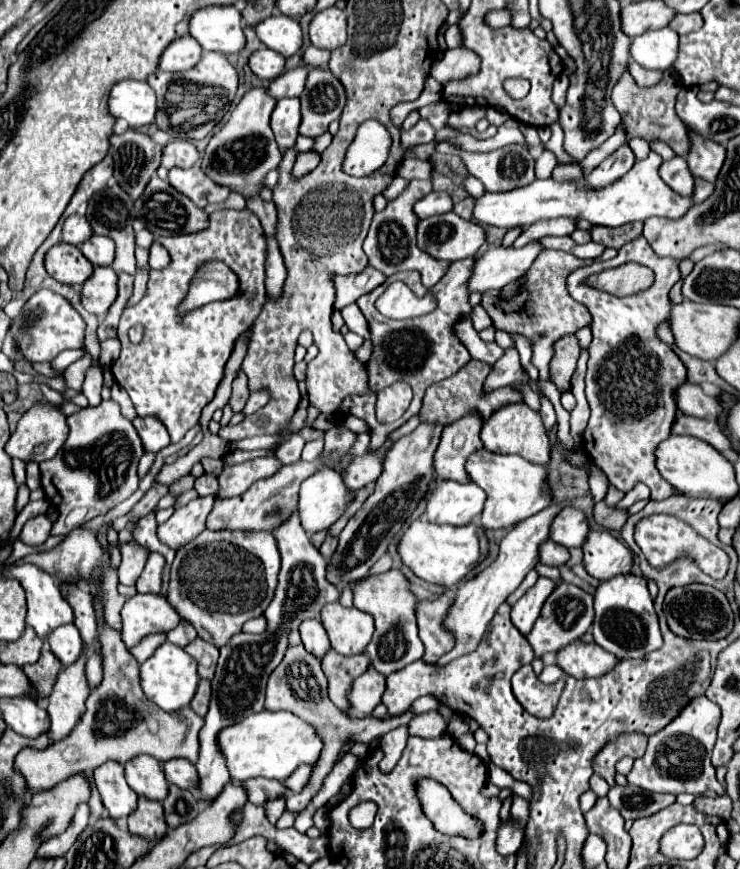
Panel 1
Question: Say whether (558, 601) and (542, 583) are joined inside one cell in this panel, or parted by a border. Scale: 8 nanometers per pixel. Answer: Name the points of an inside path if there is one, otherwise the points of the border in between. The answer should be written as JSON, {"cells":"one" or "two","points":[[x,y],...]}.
{"cells":"two","points":[[526,635],[533,629],[541,610],[544,608],[545,602],[558,586],[558,583]]}

